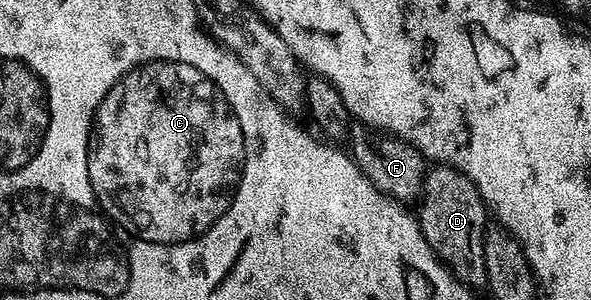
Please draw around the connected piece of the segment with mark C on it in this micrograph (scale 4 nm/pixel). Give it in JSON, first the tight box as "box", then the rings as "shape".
{"box":[82,56,262,248],"shape":[[[146,56],[146,60],[130,60],[106,84],[106,92],[94,100],[94,108],[86,116],[86,136],[82,136],[82,172],[86,172],[94,212],[110,236],[122,236],[130,244],[182,248],[182,244],[206,240],[238,204],[246,168],[258,156],[258,152],[250,152],[250,144],[262,144],[262,140],[246,136],[246,124],[238,116],[230,92],[206,68],[198,68],[194,60],[182,60],[182,56]]]}

